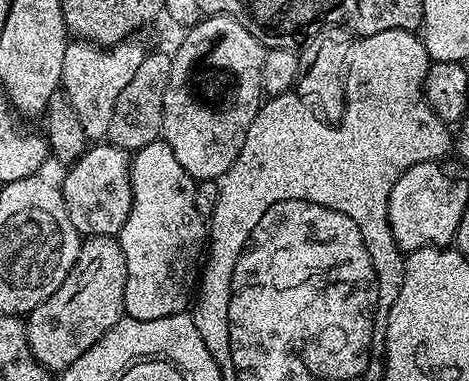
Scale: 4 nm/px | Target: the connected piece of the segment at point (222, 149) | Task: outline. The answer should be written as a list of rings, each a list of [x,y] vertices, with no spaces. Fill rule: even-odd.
[[[205,16],[184,36],[185,41],[172,53],[171,78],[163,94],[161,139],[171,146],[171,154],[175,154],[179,166],[194,181],[217,180],[237,161],[239,150],[243,150],[243,138],[247,138],[247,130],[251,130],[251,122],[255,122],[255,114],[263,103],[261,79],[267,50],[251,30],[239,26],[229,16]]]

